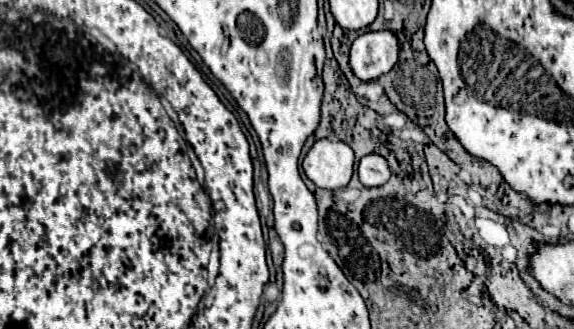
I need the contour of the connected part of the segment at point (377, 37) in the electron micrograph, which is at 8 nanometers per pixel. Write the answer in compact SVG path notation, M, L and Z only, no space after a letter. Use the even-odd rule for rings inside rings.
M391 30L365 32L351 46L349 64L359 80L375 80L387 74L399 58L399 40Z

